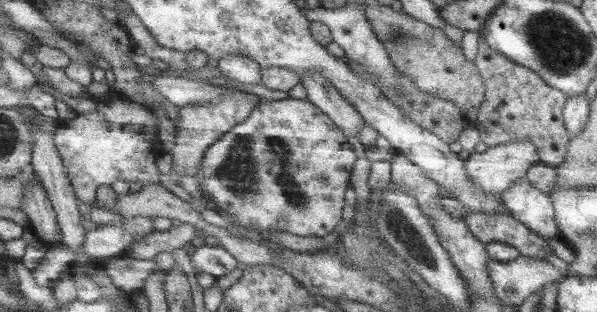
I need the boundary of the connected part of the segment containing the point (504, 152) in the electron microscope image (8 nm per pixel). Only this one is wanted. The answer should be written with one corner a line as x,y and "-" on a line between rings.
529,140
487,147
481,154
472,151
464,162
467,174
471,176
470,182
485,195
500,195
519,178
525,177
525,172
531,165
540,163
537,150

